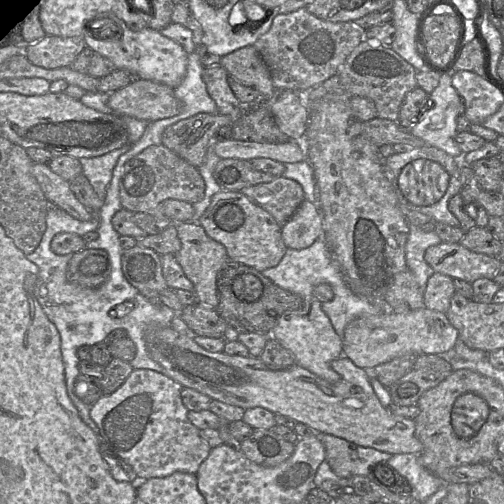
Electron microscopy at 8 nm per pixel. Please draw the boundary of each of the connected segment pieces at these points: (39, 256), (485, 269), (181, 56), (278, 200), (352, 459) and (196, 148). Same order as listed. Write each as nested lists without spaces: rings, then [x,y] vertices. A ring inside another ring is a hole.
[[[50,206],[46,216],[46,229],[40,244],[34,252],[26,255],[27,259],[39,268],[38,279],[35,287],[35,295],[43,311],[49,320],[57,328],[61,339],[61,355],[64,364],[64,377],[66,389],[69,394],[78,395],[75,384],[80,374],[77,355],[79,347],[102,343],[106,336],[113,330],[123,329],[136,346],[136,355],[129,363],[134,369],[150,369],[164,373],[163,367],[153,360],[148,352],[145,342],[145,332],[149,327],[170,327],[177,314],[164,304],[153,304],[144,297],[125,278],[121,268],[123,248],[119,243],[119,234],[114,228],[106,233],[105,225],[102,230],[99,227],[99,212],[92,212],[93,217],[89,221],[75,219],[64,210]],[[97,231],[97,239],[85,244],[88,249],[103,249],[111,260],[111,274],[109,279],[96,289],[83,288],[72,284],[67,280],[66,272],[73,254],[57,255],[52,252],[50,244],[54,236],[59,233],[74,233],[78,236]]]
[[[445,242],[428,247],[425,260],[435,272],[471,284],[480,278],[493,280],[502,263],[499,257],[473,252],[461,243]]]
[[[108,12],[100,13],[95,19],[87,22],[83,33],[83,40],[85,45],[92,49],[95,53],[100,54],[112,61],[117,70],[128,70],[136,74],[139,79],[151,80],[165,84],[171,88],[176,88],[182,82],[188,61],[188,53],[183,49],[183,47],[176,41],[164,36],[158,30],[154,30],[147,26],[140,31],[131,30],[126,23],[118,18],[116,15]],[[99,17],[107,17],[99,22],[107,23],[112,20],[115,24],[112,26],[114,32],[108,31],[108,28],[101,28],[108,39],[99,40],[94,38],[89,29],[96,31],[96,19]]]
[[[284,176],[268,183],[246,187],[240,191],[283,226],[306,200],[302,186]]]
[[[330,434],[317,435],[325,447],[325,460],[339,478],[367,476],[371,466],[385,463],[392,456],[390,453],[360,446]]]
[[[197,114],[167,127],[161,144],[192,166],[199,168],[207,149],[215,141],[215,133],[222,126],[233,126],[241,116]]]

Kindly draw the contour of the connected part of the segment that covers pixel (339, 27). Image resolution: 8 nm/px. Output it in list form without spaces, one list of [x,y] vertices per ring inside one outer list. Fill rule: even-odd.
[[[306,7],[278,14],[267,32],[253,46],[268,66],[276,90],[301,92],[314,88],[338,73],[350,53],[363,41],[364,33],[353,22],[322,20]]]

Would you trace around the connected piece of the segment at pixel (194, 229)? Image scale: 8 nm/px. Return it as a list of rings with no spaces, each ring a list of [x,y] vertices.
[[[183,222],[176,225],[181,248],[175,258],[185,275],[194,285],[198,302],[208,308],[218,306],[217,276],[223,265],[229,260],[226,248],[209,237],[199,222]]]

